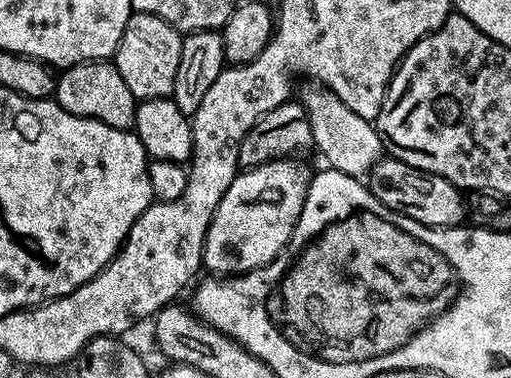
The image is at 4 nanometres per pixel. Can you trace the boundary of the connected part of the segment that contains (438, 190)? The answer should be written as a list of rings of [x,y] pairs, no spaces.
[[[381,157],[367,175],[366,185],[375,198],[382,200],[382,204],[386,204],[386,208],[402,216],[410,216],[418,220],[418,224],[458,226],[465,221],[466,198],[457,186],[450,184],[450,180],[442,176],[427,174],[425,170],[414,168],[397,158]]]

